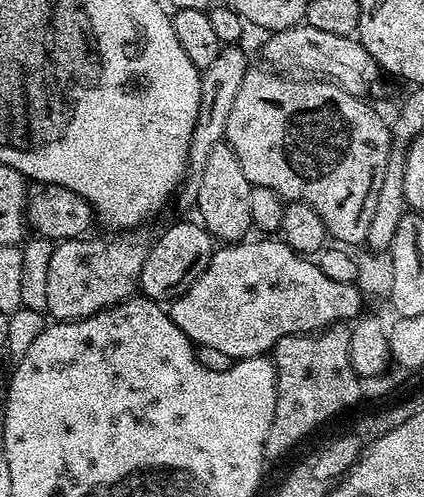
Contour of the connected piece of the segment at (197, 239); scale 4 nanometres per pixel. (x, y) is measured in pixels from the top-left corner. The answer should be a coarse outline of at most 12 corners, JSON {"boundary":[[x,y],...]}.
{"boundary":[[182,221],[151,244],[145,298],[173,301],[202,275],[214,239]]}

